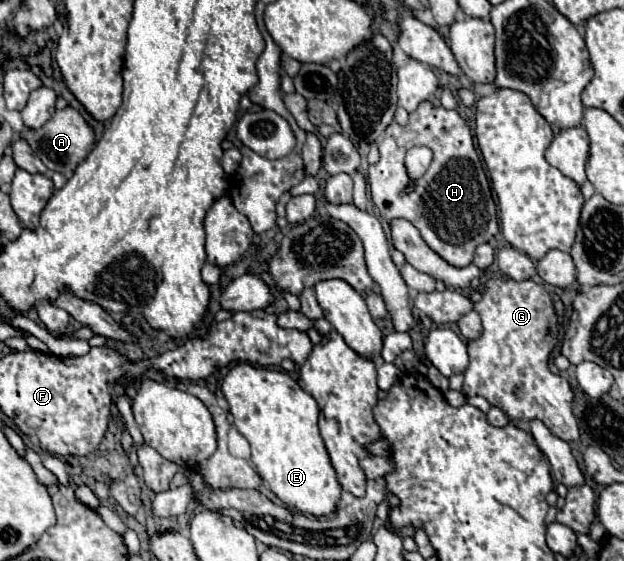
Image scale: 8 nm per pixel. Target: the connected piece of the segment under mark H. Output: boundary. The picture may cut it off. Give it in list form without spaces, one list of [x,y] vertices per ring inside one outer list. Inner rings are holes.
[[[423,102],[409,114],[407,126],[393,122],[387,126],[379,152],[379,162],[369,166],[369,186],[373,204],[377,206],[381,218],[387,222],[393,218],[409,220],[421,232],[425,244],[445,262],[457,268],[469,266],[473,262],[475,248],[491,242],[499,230],[499,224],[491,188],[483,172],[481,158],[475,152],[467,122],[457,114],[457,110],[445,110],[443,106],[435,108],[431,102]],[[413,146],[431,148],[433,162],[425,176],[417,180],[415,190],[411,194],[403,194],[403,188],[407,186],[403,158]]]

